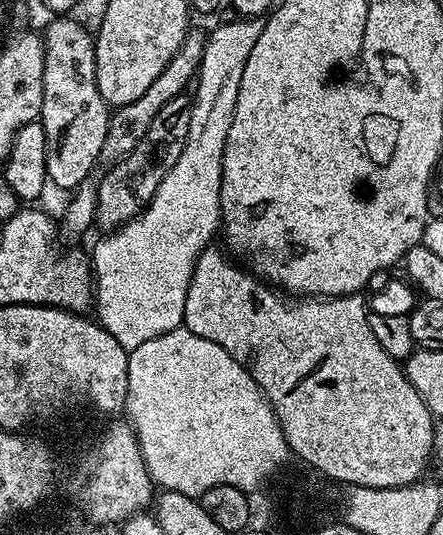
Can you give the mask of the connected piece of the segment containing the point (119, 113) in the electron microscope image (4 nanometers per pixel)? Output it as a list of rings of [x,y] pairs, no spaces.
[[[195,29],[188,30],[181,47],[161,75],[153,81],[152,86],[141,95],[140,99],[135,99],[133,103],[118,106],[108,118],[108,125],[105,143],[102,144],[102,155],[100,162],[105,165],[112,165],[129,153],[140,142],[140,139],[148,133],[152,126],[153,119],[157,117],[157,112],[165,103],[169,103],[173,98],[182,96],[188,87],[198,76],[201,59],[204,57],[204,43],[206,34]]]

